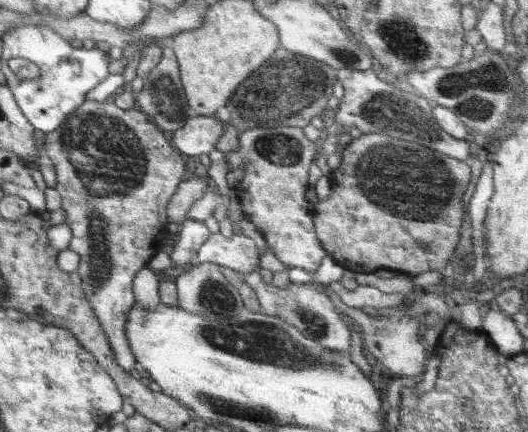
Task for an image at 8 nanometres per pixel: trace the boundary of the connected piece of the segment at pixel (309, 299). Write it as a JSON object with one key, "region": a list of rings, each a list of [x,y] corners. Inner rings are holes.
{"region":[[[253,271],[243,277],[248,286],[256,293],[260,312],[278,319],[283,319],[289,325],[293,325],[299,333],[307,339],[316,340],[331,351],[348,352],[351,345],[352,331],[346,327],[343,320],[339,319],[338,311],[333,301],[329,298],[325,289],[314,283],[289,284],[286,289],[267,284],[261,279],[258,271]]]}

